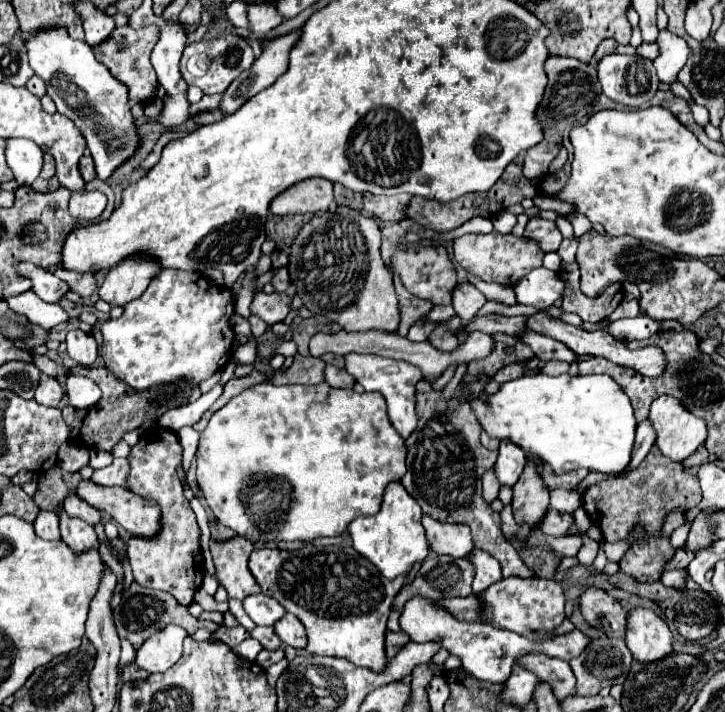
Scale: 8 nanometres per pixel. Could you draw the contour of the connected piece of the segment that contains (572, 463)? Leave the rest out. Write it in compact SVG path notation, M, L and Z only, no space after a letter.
M568 373L560 377L550 375L522 375L514 381L508 381L500 387L498 393L488 395L488 403L482 403L478 397L472 403L474 413L480 417L482 427L488 435L506 439L510 437L512 443L522 447L528 455L538 457L544 463L550 463L556 475L574 471L574 469L588 469L598 473L622 473L630 459L632 447L636 437L636 417L628 395L620 389L620 385L608 375L578 375L570 377Z

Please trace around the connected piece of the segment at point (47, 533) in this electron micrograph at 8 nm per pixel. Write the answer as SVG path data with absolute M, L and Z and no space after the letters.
M40 511L34 521L36 535L42 539L60 539L58 529L58 515L54 511Z

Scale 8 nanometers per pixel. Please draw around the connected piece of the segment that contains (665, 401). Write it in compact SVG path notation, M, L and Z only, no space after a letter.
M658 397L650 407L650 419L658 433L656 445L672 461L684 461L708 437L704 421L688 413L676 397Z

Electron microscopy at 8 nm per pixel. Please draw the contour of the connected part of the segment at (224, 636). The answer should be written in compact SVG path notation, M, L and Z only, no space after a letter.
M220 625L220 629L214 631L214 639L222 641L222 643L226 643L226 645L230 645L230 647L240 645L240 643L242 643L244 639L248 639L248 637L250 637L250 633L248 633L242 625L238 625L238 627L234 627L234 629Z

